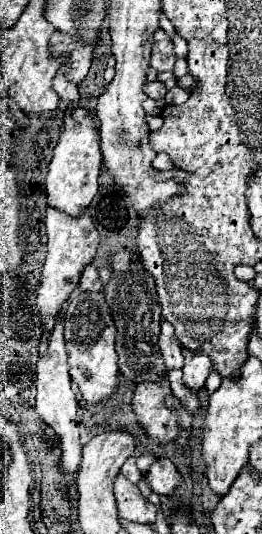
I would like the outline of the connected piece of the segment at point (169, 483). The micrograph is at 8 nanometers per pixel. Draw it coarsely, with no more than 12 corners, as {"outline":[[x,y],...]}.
{"outline":[[157,459],[147,471],[149,487],[171,495],[183,475],[171,459]]}

